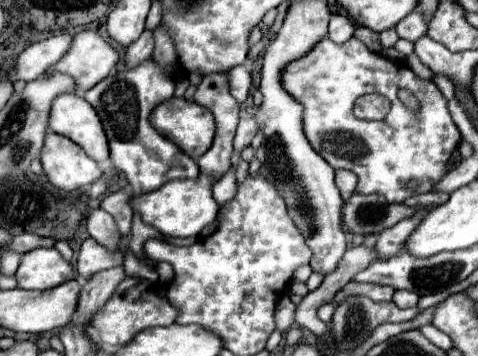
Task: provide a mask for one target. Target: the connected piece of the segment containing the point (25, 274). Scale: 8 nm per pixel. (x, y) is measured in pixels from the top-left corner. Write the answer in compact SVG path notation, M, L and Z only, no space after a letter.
M36 248L22 256L16 272L18 288L50 290L74 278L72 266L60 256L56 248Z

